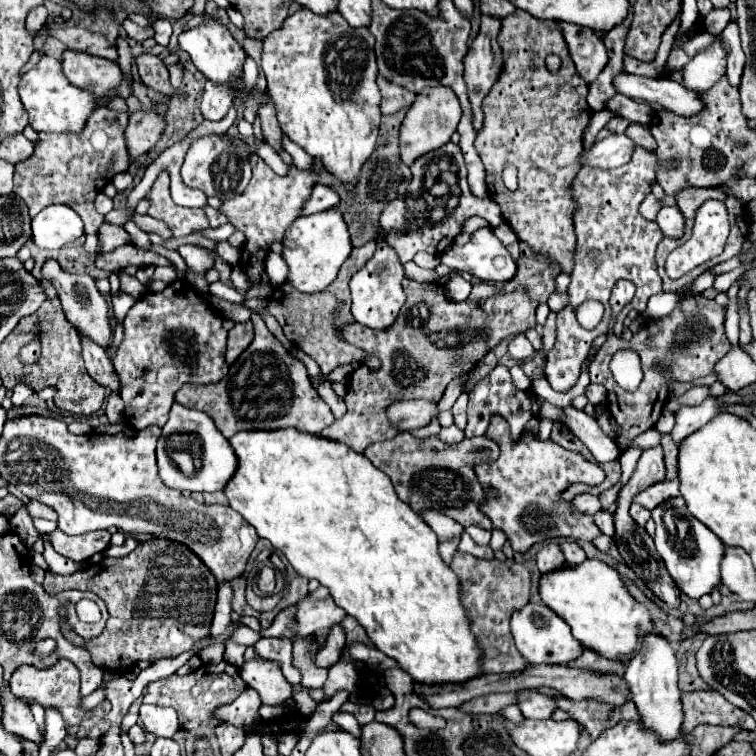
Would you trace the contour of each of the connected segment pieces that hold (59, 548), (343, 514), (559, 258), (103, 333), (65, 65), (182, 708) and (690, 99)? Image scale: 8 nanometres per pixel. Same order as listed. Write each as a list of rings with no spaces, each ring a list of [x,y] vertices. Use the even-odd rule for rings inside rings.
[[[54,530],[48,534],[48,540],[52,548],[70,560],[84,562],[92,558],[98,552],[104,552],[110,544],[110,532],[108,530],[96,530],[96,532],[86,532],[80,536],[68,536],[62,530]]]
[[[244,430],[238,432],[236,436],[230,438],[230,446],[234,448],[236,456],[238,456],[238,470],[232,478],[232,482],[228,482],[228,486],[224,488],[230,506],[240,512],[244,516],[244,520],[248,524],[252,524],[258,532],[260,538],[270,540],[270,544],[274,548],[278,548],[290,562],[290,566],[304,578],[316,578],[322,586],[326,586],[336,602],[336,606],[340,606],[348,616],[354,616],[358,620],[358,624],[366,630],[368,638],[372,640],[372,644],[384,652],[386,656],[394,658],[398,662],[398,666],[412,676],[414,682],[422,682],[422,684],[462,684],[468,682],[476,676],[482,674],[482,660],[484,658],[484,650],[480,650],[476,636],[470,630],[470,618],[468,618],[468,610],[462,604],[462,590],[460,590],[460,578],[450,570],[450,566],[444,564],[444,560],[440,558],[438,552],[438,536],[432,532],[432,528],[428,524],[422,522],[422,518],[406,504],[402,502],[396,492],[392,482],[388,482],[388,476],[378,470],[376,466],[372,466],[372,462],[368,462],[368,458],[364,454],[354,452],[352,448],[340,444],[340,442],[328,442],[326,438],[318,438],[312,434],[298,434],[300,430],[278,430],[278,432],[264,432],[264,430]]]
[[[516,10],[502,20],[498,44],[502,48],[504,68],[482,102],[484,126],[474,142],[476,152],[486,166],[488,192],[522,242],[532,246],[538,254],[558,262],[562,272],[570,272],[576,250],[572,220],[576,202],[572,200],[570,186],[580,170],[582,134],[592,116],[586,102],[588,84],[576,74],[576,68],[568,58],[562,30],[556,22],[540,22],[528,12]],[[548,54],[558,54],[562,58],[560,72],[550,74],[546,70],[544,60]],[[510,102],[576,102],[576,116],[574,110],[548,104],[520,104],[514,112],[514,108],[510,110]],[[568,112],[572,112],[572,116],[566,116]],[[506,164],[518,168],[516,192],[510,192],[502,182],[502,168]]]
[[[48,260],[44,264],[42,274],[46,278],[50,278],[52,284],[56,286],[56,292],[62,300],[64,314],[66,314],[68,322],[72,322],[72,326],[78,330],[78,334],[82,338],[90,338],[94,344],[108,350],[112,346],[112,340],[114,340],[114,332],[112,332],[112,326],[110,326],[110,314],[108,314],[110,308],[108,308],[104,296],[98,294],[94,278],[90,278],[88,274],[66,274],[64,270],[60,270],[58,262],[54,262],[54,260]]]
[[[68,48],[62,56],[62,72],[70,84],[84,88],[96,96],[118,88],[122,80],[122,72],[116,62]]]
[[[220,662],[216,666],[212,664],[202,664],[198,670],[178,676],[172,674],[168,678],[150,682],[146,686],[144,704],[158,704],[158,706],[172,706],[178,712],[178,720],[180,720],[180,728],[186,730],[186,740],[192,738],[194,742],[202,736],[212,736],[214,728],[220,726],[222,722],[216,720],[214,712],[218,706],[226,706],[230,702],[234,702],[246,688],[244,680],[230,680],[230,664],[228,662]]]
[[[622,72],[614,78],[614,86],[620,94],[630,96],[632,100],[644,100],[644,102],[664,106],[678,116],[688,118],[704,110],[704,102],[694,92],[684,90],[684,86],[680,86],[674,80],[640,78]]]

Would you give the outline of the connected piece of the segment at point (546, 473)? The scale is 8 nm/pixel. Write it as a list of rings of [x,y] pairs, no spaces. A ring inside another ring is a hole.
[[[492,414],[486,436],[500,446],[500,456],[490,464],[476,464],[476,476],[486,492],[480,510],[492,520],[496,530],[502,530],[514,552],[528,552],[534,544],[550,538],[580,538],[594,540],[600,536],[592,516],[578,512],[570,502],[562,500],[562,492],[576,482],[598,486],[606,474],[598,464],[588,462],[582,454],[568,452],[552,440],[540,440],[536,434],[522,434],[518,440],[510,436],[508,422],[500,414]],[[494,488],[496,496],[488,490]]]

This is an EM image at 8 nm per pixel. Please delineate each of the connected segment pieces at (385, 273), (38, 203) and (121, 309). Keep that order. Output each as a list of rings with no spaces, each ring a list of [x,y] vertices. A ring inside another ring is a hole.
[[[380,242],[376,246],[374,256],[350,280],[354,318],[368,328],[376,330],[390,328],[396,322],[398,312],[406,302],[406,294],[402,290],[402,278],[404,278],[404,266],[400,264],[394,248],[388,246],[386,242]]]
[[[98,108],[88,118],[88,126],[84,134],[40,134],[38,142],[34,144],[36,150],[28,162],[16,164],[14,174],[14,194],[20,196],[28,210],[30,218],[34,218],[40,210],[50,204],[66,204],[80,214],[86,226],[86,234],[90,240],[84,242],[86,254],[96,254],[98,250],[98,228],[102,224],[102,216],[94,210],[96,194],[112,180],[114,174],[126,172],[130,168],[130,154],[126,146],[126,132],[128,114],[112,112],[110,108]],[[100,132],[104,142],[98,148],[92,144],[92,134]]]
[[[118,290],[118,294],[112,296],[112,308],[114,308],[114,316],[116,316],[116,322],[122,322],[126,312],[136,304],[136,298]]]

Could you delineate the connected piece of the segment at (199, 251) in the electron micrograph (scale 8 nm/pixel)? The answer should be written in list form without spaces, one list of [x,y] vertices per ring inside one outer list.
[[[182,244],[176,248],[178,254],[184,258],[186,266],[188,266],[188,274],[186,280],[192,284],[192,288],[200,294],[208,294],[208,286],[210,282],[204,278],[204,274],[214,268],[214,252],[200,248],[200,246],[188,246]]]

